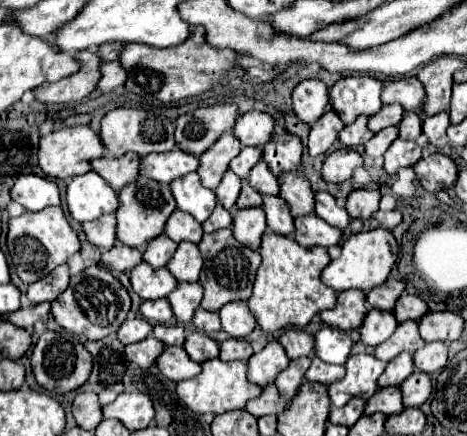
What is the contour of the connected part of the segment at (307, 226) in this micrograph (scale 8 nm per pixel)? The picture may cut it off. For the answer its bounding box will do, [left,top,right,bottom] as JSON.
[295,213,341,247]

